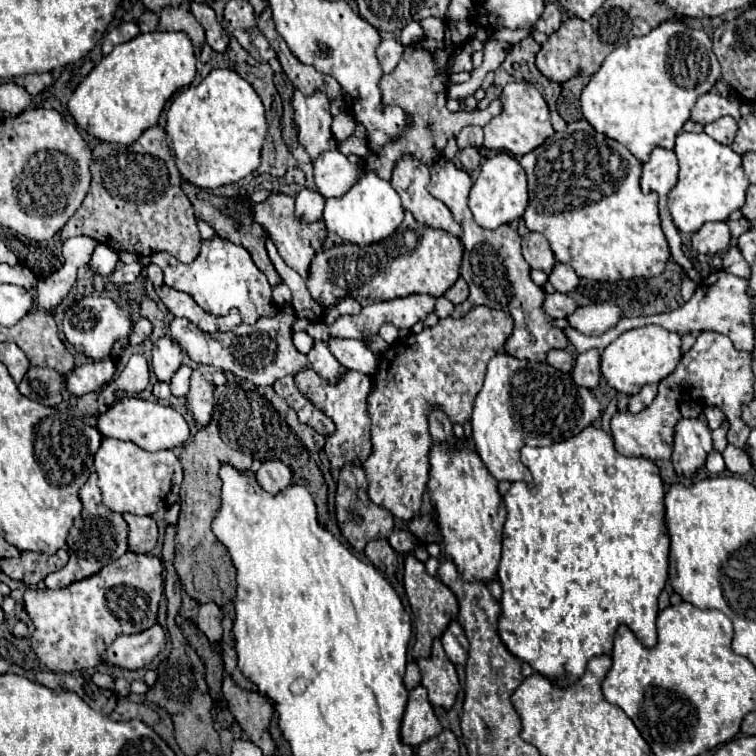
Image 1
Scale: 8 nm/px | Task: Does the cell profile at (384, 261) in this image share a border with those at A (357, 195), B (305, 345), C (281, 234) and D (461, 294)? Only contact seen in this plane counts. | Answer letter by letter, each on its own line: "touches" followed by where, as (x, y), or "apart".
A: touches (376, 241)
B: apart
C: touches (311, 262)
D: touches (452, 285)

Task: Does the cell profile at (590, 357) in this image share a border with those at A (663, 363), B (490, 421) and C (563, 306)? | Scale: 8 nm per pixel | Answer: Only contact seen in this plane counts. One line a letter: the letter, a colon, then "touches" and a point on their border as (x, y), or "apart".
A: touches (599, 363)
B: touches (579, 385)
C: apart

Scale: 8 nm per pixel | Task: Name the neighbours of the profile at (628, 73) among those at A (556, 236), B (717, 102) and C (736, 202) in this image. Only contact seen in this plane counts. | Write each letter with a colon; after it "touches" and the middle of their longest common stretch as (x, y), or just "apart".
A: touches (613, 139)
B: touches (698, 98)
C: touches (675, 140)

